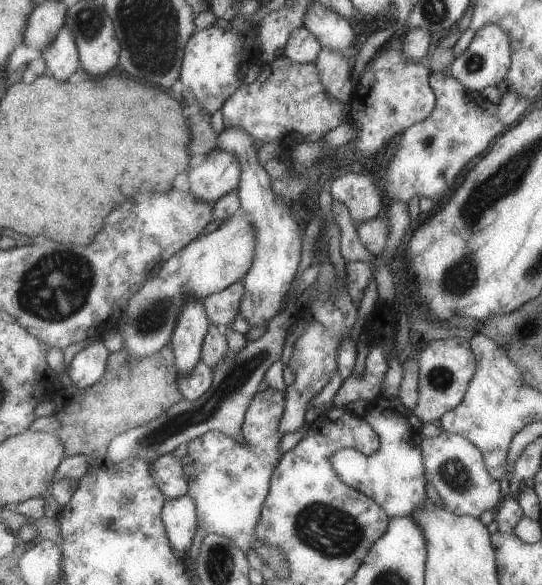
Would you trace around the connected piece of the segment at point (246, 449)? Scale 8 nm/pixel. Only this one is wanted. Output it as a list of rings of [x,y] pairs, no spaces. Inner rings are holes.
[[[274,387],[259,392],[252,401],[242,427],[242,441],[222,431],[210,431],[194,439],[188,446],[186,456],[182,457],[186,474],[189,476],[189,494],[197,500],[199,526],[208,533],[220,533],[235,540],[235,543],[247,552],[257,550],[263,542],[257,537],[256,529],[261,521],[262,509],[271,489],[274,469],[281,461],[280,432],[282,417],[287,409],[287,393]]]

